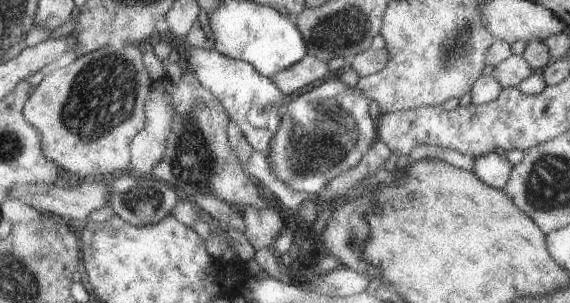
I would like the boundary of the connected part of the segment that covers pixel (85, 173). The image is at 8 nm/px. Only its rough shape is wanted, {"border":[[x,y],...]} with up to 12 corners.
{"border":[[140,45],[51,70],[22,116],[45,160],[128,171],[152,87]]}

